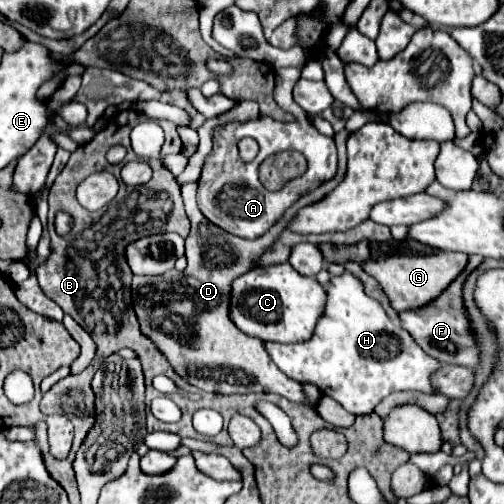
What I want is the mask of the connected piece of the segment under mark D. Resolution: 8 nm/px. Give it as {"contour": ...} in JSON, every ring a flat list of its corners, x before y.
{"contour":[[243,101,243,103,237,103,225,115,209,119,199,129,198,150,189,159,183,173,176,177,179,185,183,185,181,191,183,191,185,211,191,221,191,233,185,239,185,249,187,249,185,255,189,265,183,273,169,271,155,277,135,275,133,301,135,301,135,311,139,311,137,317,141,321,141,331,151,341,155,341,155,345,159,347,159,351,165,353,165,357,175,367,175,371,191,385,211,393,277,393,289,401,303,403,306,399,303,385,289,379,283,371,279,371,279,367,267,355,265,343,257,337,245,335,243,331,235,329,235,323,231,323,231,317,229,317,231,283,239,275,245,275,247,271,257,267,261,255,269,251,271,245,277,241,277,237,287,229,287,223,297,215,297,209,287,211,285,217,277,221,277,225,261,239,247,241,209,223,205,215,199,211,197,199,195,199,197,181,194,180,199,178,202,164,213,149,215,127,221,127,233,121,251,121,257,115,259,115,259,105,255,101]]}

